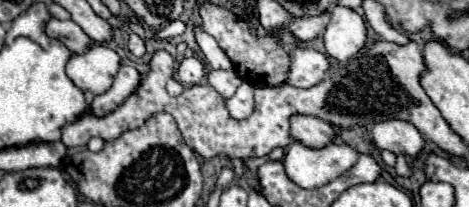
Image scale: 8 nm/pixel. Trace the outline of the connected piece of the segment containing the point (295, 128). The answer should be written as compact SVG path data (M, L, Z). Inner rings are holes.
M296 113L290 117L290 135L308 147L324 147L332 143L334 129L318 117Z

